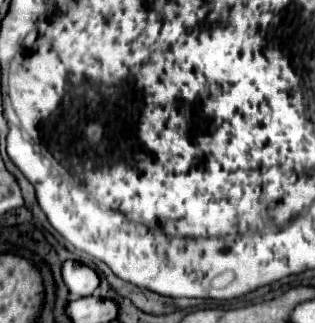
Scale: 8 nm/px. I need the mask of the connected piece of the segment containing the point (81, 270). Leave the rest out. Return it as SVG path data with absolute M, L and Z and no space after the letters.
M66 260L62 264L62 280L70 292L70 300L90 296L100 284L98 274L90 266L72 260Z

